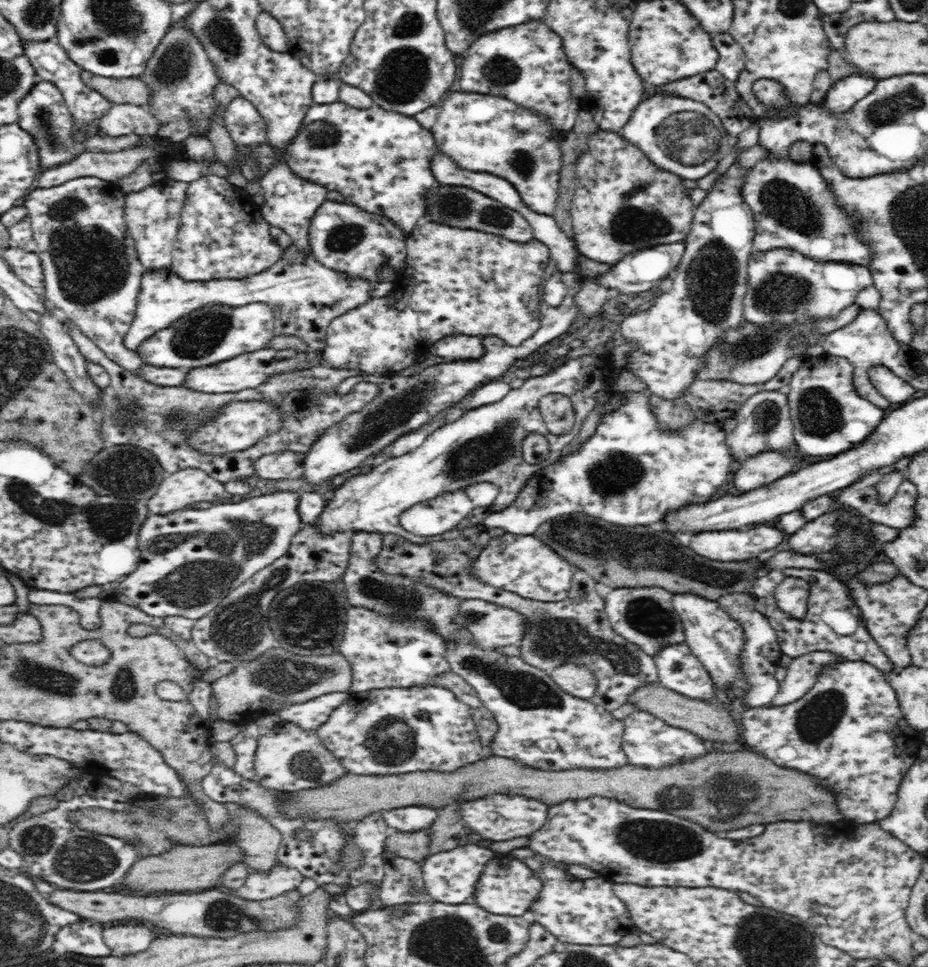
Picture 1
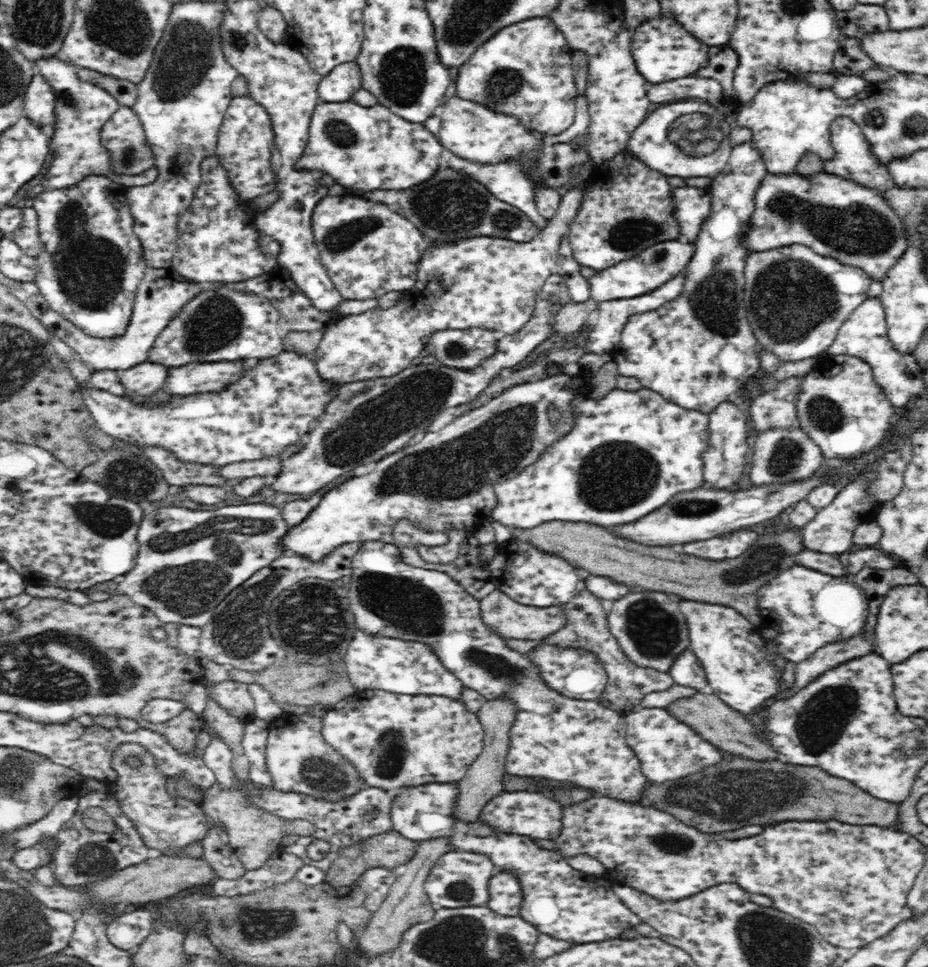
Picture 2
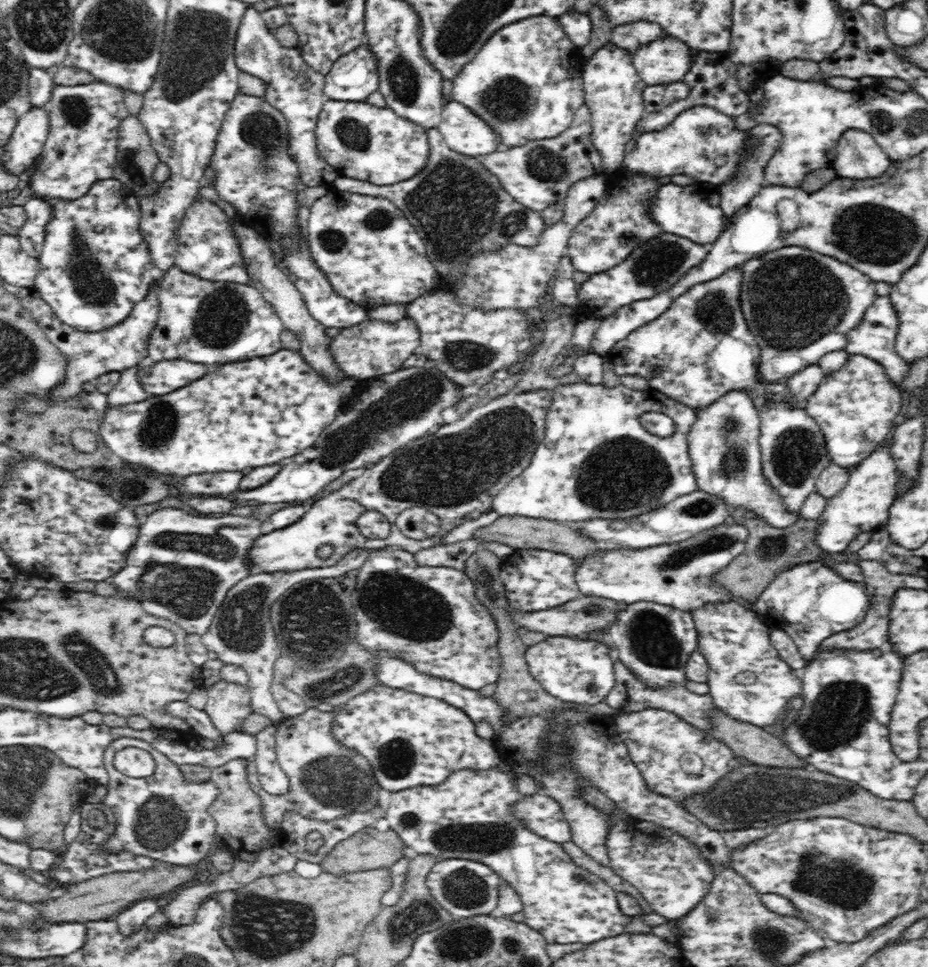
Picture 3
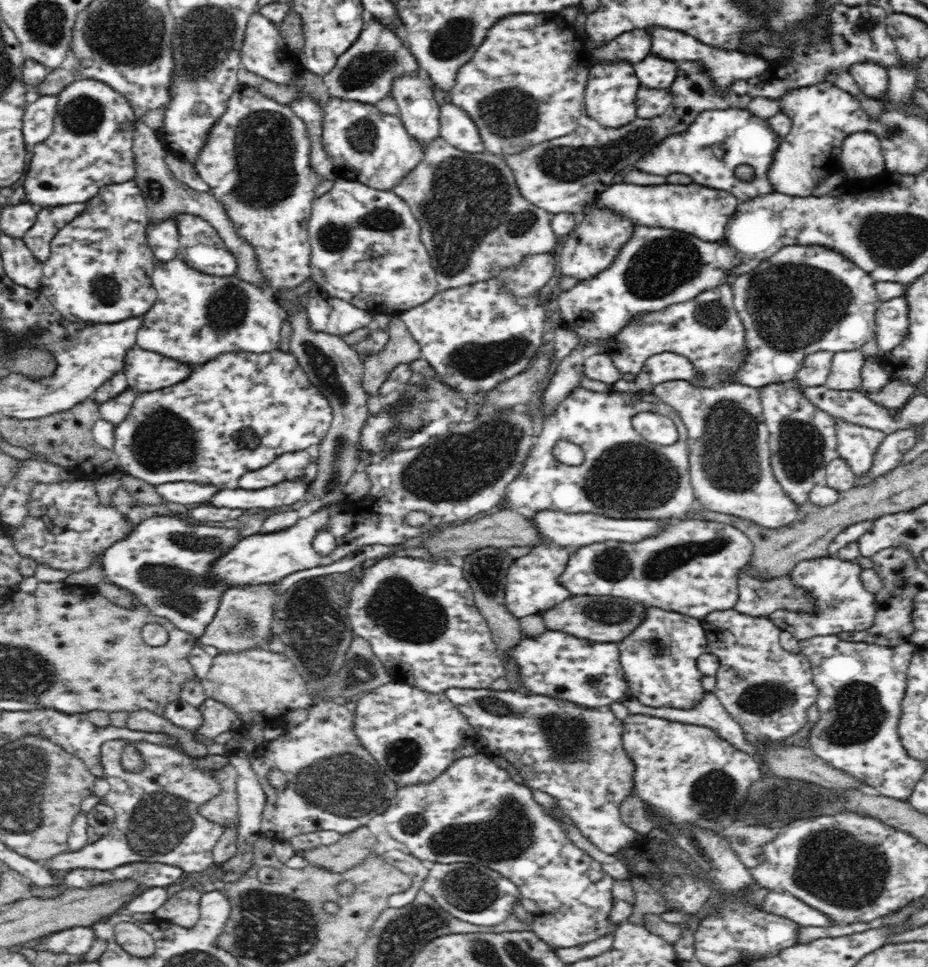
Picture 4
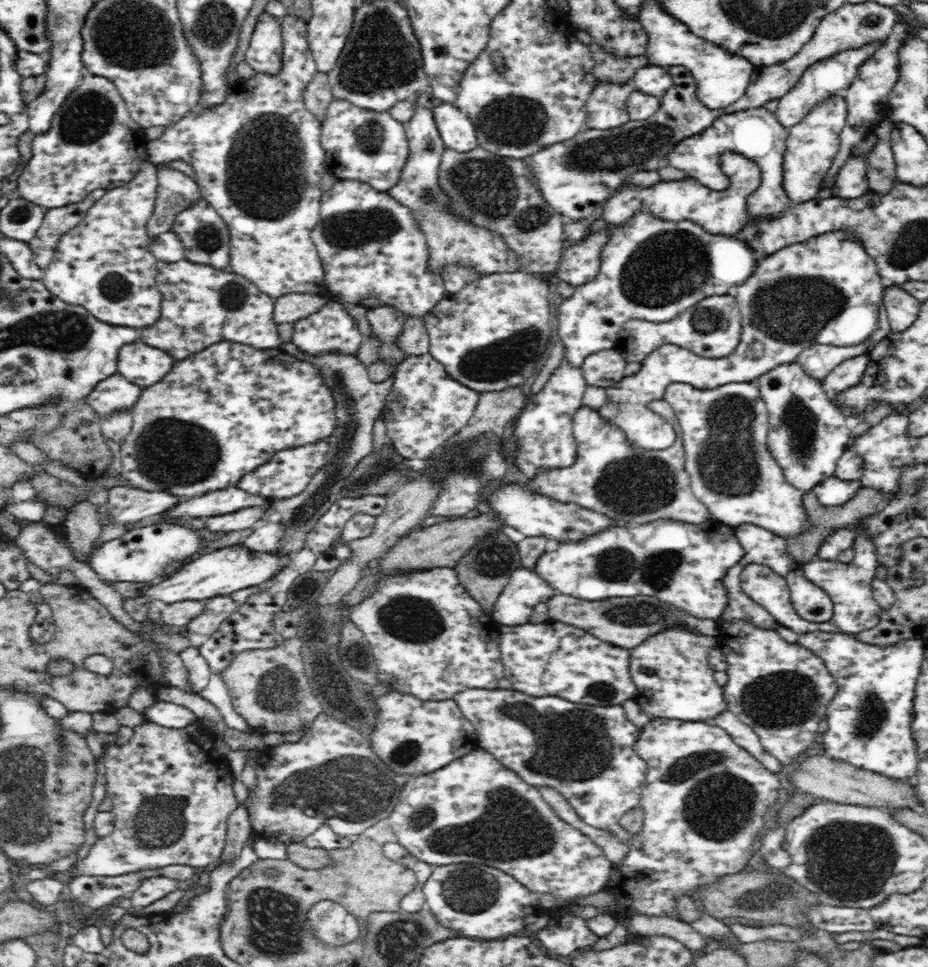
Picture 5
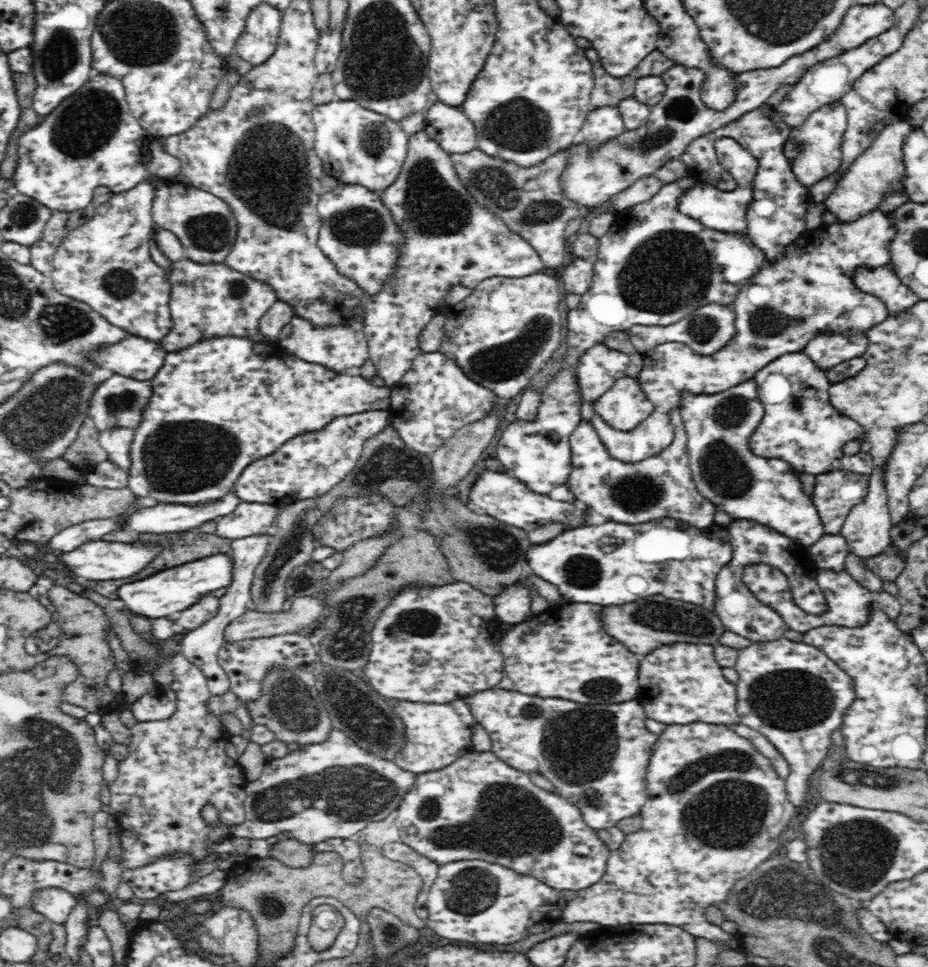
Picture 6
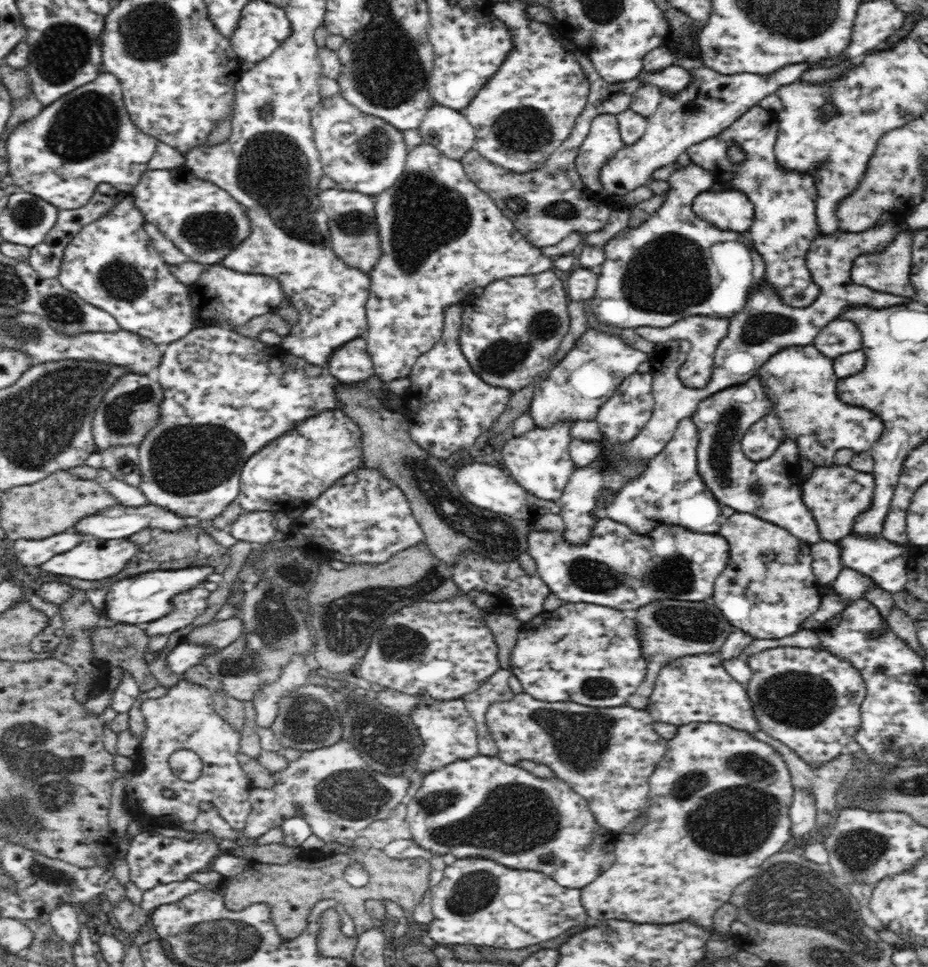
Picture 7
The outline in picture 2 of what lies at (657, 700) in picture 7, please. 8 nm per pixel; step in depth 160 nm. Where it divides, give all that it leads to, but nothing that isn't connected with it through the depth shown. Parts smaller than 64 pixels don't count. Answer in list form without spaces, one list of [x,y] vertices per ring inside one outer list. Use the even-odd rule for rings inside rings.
[[[634,590],[613,602],[607,614],[609,630],[632,662],[667,672],[672,660],[689,648],[687,623],[679,607],[681,599],[670,593]]]

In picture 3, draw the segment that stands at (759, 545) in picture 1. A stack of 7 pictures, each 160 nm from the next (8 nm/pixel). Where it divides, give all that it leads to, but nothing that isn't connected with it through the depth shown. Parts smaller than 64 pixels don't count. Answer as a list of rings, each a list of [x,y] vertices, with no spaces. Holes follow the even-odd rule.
[[[732,520],[682,542],[590,555],[578,565],[576,585],[584,597],[608,598],[624,604],[651,600],[688,612],[708,602],[730,601],[731,595],[715,586],[711,577],[745,552],[748,535],[745,526]]]

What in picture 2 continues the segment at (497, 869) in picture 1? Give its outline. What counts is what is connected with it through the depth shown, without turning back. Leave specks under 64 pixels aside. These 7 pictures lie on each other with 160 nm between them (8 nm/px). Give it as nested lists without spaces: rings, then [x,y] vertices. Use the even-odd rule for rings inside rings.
[[[498,870],[488,882],[488,902],[485,906],[502,916],[520,912],[523,892],[519,878],[509,870]]]

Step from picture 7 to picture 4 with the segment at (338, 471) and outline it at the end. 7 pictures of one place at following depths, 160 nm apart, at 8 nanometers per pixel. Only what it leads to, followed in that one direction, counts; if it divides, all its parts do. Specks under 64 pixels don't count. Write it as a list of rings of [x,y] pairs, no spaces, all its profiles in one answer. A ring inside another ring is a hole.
[[[306,451],[284,453],[277,456],[268,466],[242,474],[238,478],[237,485],[244,490],[260,490],[278,484],[282,480],[296,480],[304,474],[310,462],[312,458]]]

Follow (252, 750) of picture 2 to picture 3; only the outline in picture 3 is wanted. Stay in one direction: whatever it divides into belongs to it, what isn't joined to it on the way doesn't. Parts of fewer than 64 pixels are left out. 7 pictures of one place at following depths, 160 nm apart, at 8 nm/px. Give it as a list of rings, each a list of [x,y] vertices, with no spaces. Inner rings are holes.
[[[275,724],[252,734],[256,739],[256,752],[254,752],[252,762],[257,770],[261,787],[270,794],[284,794],[288,792],[290,779],[276,761],[275,734]]]

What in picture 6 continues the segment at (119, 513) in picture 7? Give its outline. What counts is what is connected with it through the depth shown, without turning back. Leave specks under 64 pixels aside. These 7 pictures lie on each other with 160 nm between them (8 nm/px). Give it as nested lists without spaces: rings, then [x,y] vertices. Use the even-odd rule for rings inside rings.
[[[230,490],[228,494],[224,494],[224,497],[218,498],[218,500],[210,500],[208,502],[202,502],[202,504],[170,504],[157,502],[128,515],[124,526],[128,526],[128,528],[132,528],[132,530],[136,530],[136,532],[139,533],[150,532],[155,536],[172,532],[182,534],[183,532],[196,529],[201,524],[204,524],[204,522],[218,518],[218,516],[228,516],[228,514],[232,514],[240,503],[240,498],[236,496],[233,490]]]

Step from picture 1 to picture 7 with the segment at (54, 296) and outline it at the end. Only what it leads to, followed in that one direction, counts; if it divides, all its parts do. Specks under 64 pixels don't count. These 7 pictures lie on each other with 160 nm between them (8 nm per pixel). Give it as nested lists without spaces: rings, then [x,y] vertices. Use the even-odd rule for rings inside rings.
[[[128,193],[122,200],[118,200],[116,207],[113,207],[109,214],[98,218],[98,220],[87,224],[82,227],[82,230],[78,234],[74,235],[74,238],[70,240],[70,244],[64,248],[64,256],[62,256],[62,264],[60,264],[60,272],[58,272],[58,282],[70,292],[76,293],[82,300],[89,302],[92,306],[97,306],[100,310],[105,310],[108,314],[111,314],[120,325],[122,330],[127,330],[131,333],[138,333],[144,338],[150,338],[154,344],[170,344],[171,342],[178,341],[180,338],[184,338],[192,329],[194,324],[192,323],[192,306],[190,305],[190,296],[188,295],[189,285],[181,283],[176,277],[169,271],[169,265],[164,262],[161,254],[154,248],[146,229],[143,227],[146,223],[144,215],[140,213],[140,209],[136,207],[135,196],[133,193]]]

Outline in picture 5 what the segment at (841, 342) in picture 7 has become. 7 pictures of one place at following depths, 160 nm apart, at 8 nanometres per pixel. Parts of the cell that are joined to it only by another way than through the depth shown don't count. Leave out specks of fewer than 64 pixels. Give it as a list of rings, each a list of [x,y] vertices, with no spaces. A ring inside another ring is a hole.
[[[868,341],[847,347],[815,344],[804,350],[793,364],[800,366],[808,376],[823,381],[840,362],[868,355],[867,348],[869,348]]]

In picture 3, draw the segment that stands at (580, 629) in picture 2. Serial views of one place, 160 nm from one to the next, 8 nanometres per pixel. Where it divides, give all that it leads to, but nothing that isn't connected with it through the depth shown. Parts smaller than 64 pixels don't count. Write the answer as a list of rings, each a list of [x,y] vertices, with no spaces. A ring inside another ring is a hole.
[[[606,630],[588,632],[588,634],[582,634],[577,638],[586,639],[587,641],[594,641],[602,643],[608,647],[608,653],[612,657],[612,664],[615,674],[615,686],[609,693],[609,696],[604,700],[608,706],[615,708],[620,714],[630,714],[647,708],[660,708],[673,712],[676,716],[682,718],[686,722],[693,724],[694,726],[708,731],[710,728],[710,721],[708,721],[708,710],[712,710],[715,706],[710,694],[704,694],[699,696],[689,692],[684,685],[678,685],[678,683],[671,683],[666,687],[659,687],[658,689],[652,689],[648,687],[641,678],[638,678],[621,660],[617,655],[617,649],[612,645],[608,645],[604,642],[604,636],[607,634]]]

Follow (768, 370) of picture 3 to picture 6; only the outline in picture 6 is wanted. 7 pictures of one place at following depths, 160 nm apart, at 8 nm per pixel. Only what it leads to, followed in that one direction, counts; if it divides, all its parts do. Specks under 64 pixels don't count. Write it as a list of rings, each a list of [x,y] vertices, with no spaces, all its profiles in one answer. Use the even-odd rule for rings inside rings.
[[[877,210],[854,221],[821,225],[810,233],[802,232],[792,244],[784,248],[784,254],[778,260],[770,262],[766,259],[750,282],[742,286],[742,290],[738,290],[732,302],[732,309],[735,311],[735,335],[722,350],[707,358],[701,358],[686,345],[665,343],[643,355],[644,365],[636,379],[640,383],[640,389],[654,405],[652,414],[632,430],[616,430],[596,412],[590,420],[610,456],[622,462],[640,462],[651,460],[654,454],[669,447],[675,437],[675,428],[668,416],[668,410],[678,407],[678,396],[684,390],[692,394],[716,394],[728,390],[731,386],[754,379],[759,370],[782,355],[801,353],[808,341],[818,335],[835,331],[844,333],[846,337],[865,334],[865,331],[884,322],[889,317],[886,305],[874,295],[860,290],[854,283],[854,277],[860,270],[888,265],[890,260],[888,244],[894,238],[894,234],[896,227],[889,222],[884,213]]]

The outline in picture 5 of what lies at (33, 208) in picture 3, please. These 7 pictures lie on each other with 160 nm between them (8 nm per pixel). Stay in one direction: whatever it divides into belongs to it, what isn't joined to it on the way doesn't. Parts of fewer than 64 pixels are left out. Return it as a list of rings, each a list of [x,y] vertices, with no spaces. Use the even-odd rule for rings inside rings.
[[[98,189],[83,198],[82,202],[47,210],[36,236],[27,242],[40,268],[44,270],[52,262],[60,237],[82,221],[104,193],[102,189]]]

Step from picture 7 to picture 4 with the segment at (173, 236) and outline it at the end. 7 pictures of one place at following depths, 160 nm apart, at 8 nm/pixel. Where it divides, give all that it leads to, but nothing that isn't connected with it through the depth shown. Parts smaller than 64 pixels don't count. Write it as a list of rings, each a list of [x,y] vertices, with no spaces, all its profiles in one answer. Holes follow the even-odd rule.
[[[194,214],[178,215],[179,257],[190,268],[217,277],[237,276],[237,260],[218,231]]]

